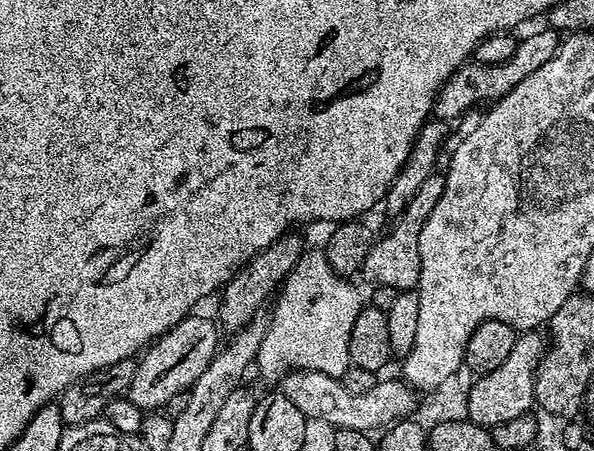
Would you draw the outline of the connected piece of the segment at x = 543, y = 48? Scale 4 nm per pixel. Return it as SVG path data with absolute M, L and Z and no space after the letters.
M551 28L536 30L533 34L528 34L525 38L521 37L516 43L514 52L510 60L503 60L502 63L482 64L475 60L469 60L464 65L458 67L454 73L444 81L444 87L436 99L434 114L440 120L453 120L460 118L467 110L472 110L475 106L483 107L485 104L497 102L506 92L510 92L526 76L538 72L546 60L550 60L556 54L556 49L560 47L561 35Z

